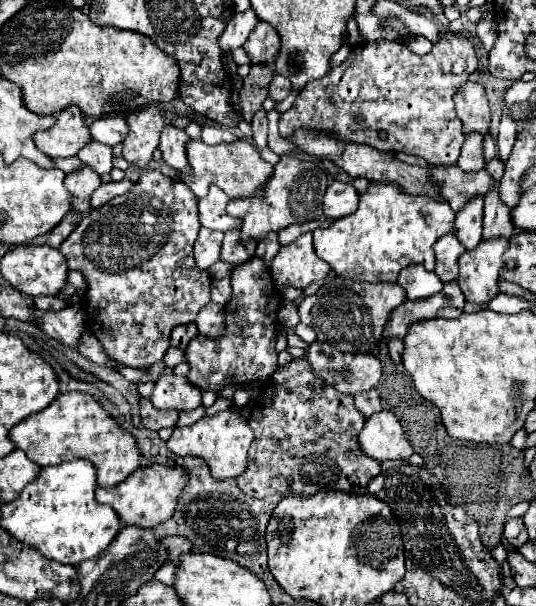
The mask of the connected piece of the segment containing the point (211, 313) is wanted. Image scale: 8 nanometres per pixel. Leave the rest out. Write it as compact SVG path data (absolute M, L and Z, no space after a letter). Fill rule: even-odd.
M210 302L196 316L196 326L204 336L220 336L220 332L224 332L224 308L220 304Z

